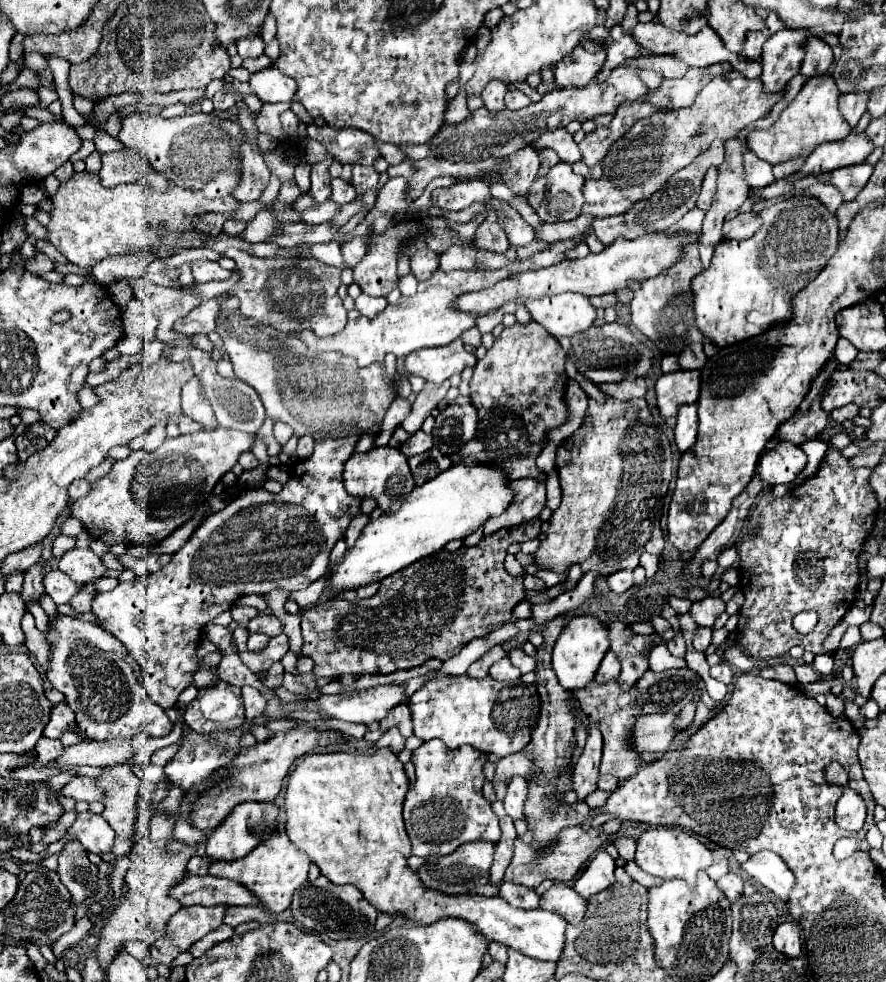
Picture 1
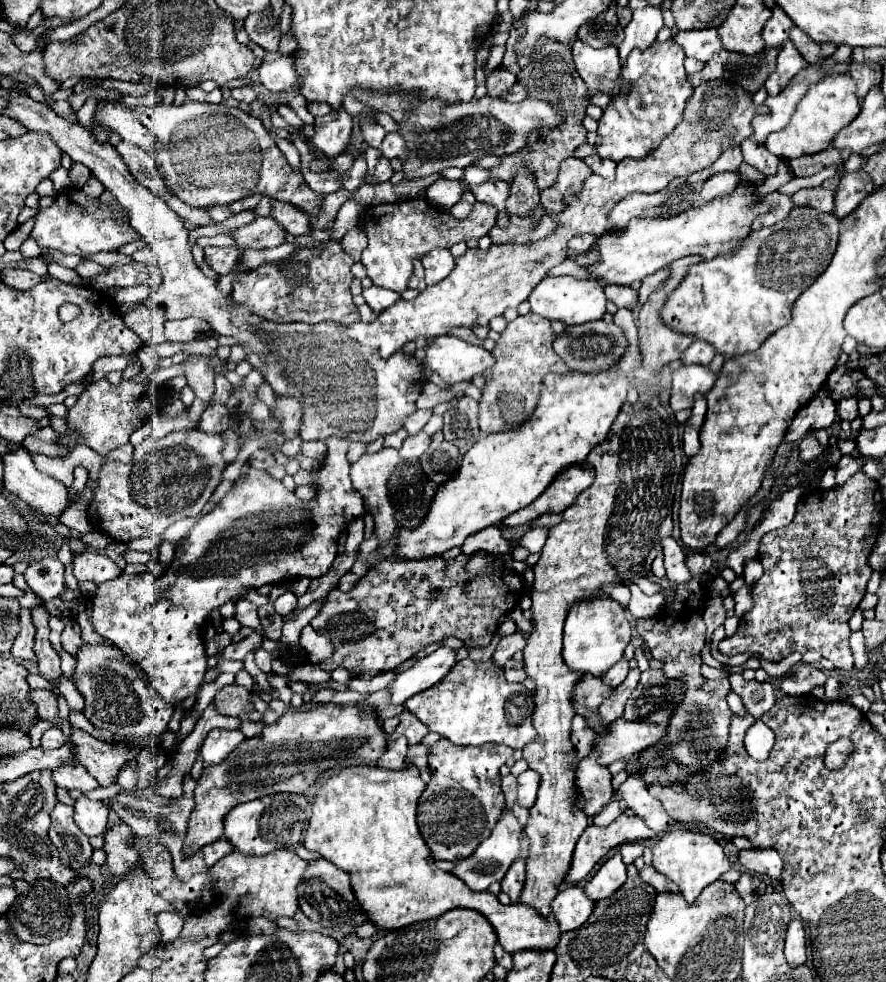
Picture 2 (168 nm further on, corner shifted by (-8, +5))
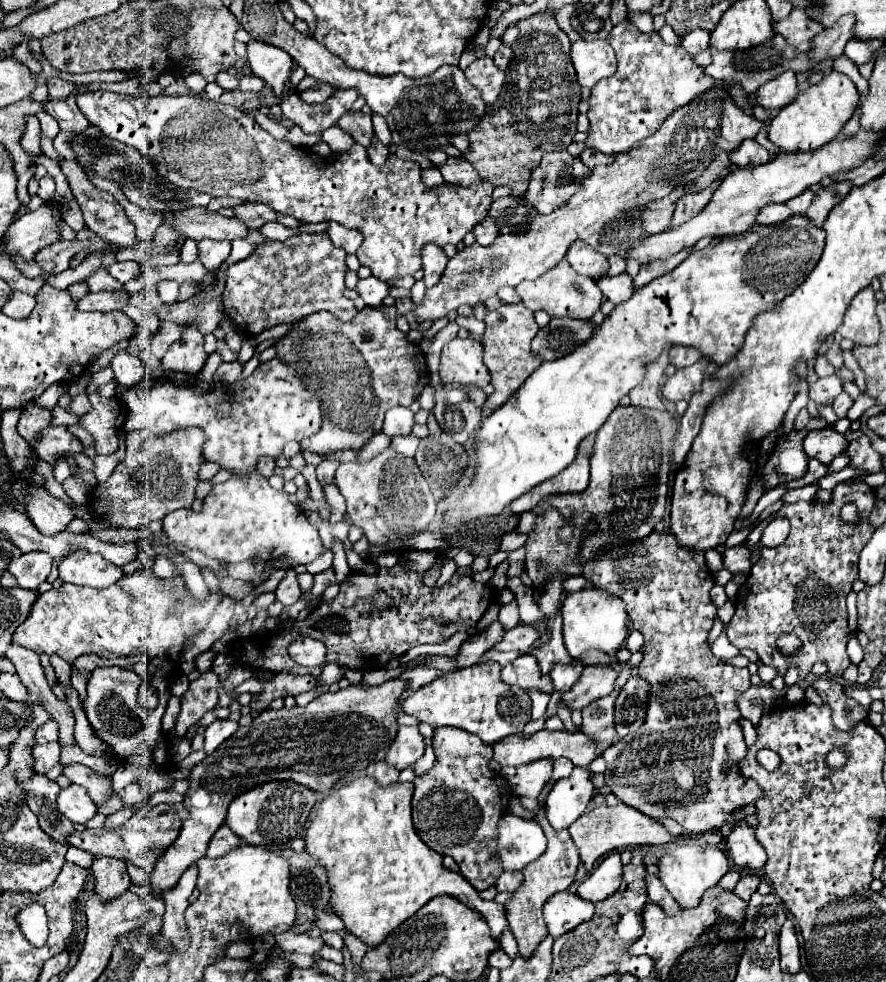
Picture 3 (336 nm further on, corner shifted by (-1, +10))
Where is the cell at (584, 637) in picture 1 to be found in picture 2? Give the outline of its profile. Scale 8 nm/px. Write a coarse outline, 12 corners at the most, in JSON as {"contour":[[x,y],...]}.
{"contour":[[605,597],[575,603],[563,659],[601,677],[633,631],[627,609]]}

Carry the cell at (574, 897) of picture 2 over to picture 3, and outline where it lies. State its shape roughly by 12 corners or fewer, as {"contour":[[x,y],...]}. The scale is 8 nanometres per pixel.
{"contour":[[572,890],[544,904],[548,932],[558,938],[590,920],[594,904]]}

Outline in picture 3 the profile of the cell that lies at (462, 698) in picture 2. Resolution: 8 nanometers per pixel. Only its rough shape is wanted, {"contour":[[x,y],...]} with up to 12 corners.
{"contour":[[474,664],[416,690],[402,710],[496,744],[530,722],[530,698]]}

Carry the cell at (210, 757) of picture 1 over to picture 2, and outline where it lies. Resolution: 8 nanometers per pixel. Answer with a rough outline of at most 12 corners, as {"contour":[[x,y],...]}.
{"contour":[[213,729],[203,747],[203,765],[221,763],[245,735]]}

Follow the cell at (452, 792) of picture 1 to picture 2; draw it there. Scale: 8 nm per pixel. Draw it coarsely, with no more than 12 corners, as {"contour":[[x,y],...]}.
{"contour":[[431,747],[417,823],[457,863],[505,809],[511,747]]}

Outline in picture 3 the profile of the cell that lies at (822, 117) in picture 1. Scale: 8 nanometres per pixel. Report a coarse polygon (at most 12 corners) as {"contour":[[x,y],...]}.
{"contour":[[830,72],[768,126],[784,152],[818,150],[838,136],[860,94]]}

